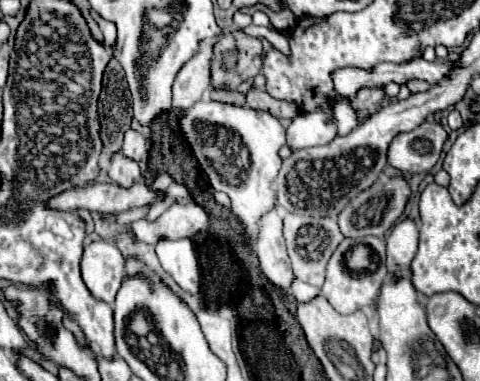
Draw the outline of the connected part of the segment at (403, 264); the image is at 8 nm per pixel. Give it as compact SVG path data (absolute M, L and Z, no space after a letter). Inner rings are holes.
M399 221L387 237L387 269L391 279L411 279L411 261L417 251L419 229L415 221Z

